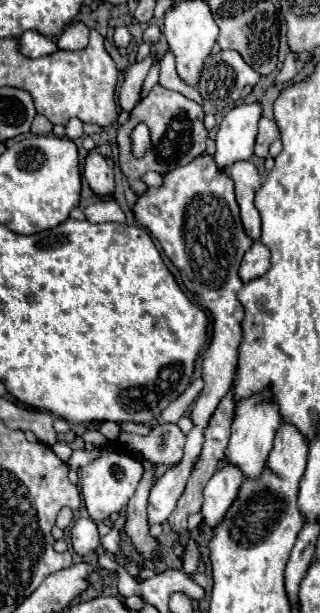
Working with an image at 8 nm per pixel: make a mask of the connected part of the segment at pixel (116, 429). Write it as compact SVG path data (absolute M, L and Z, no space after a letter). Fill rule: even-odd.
M111 421L102 422L99 431L108 439L114 440L119 437L122 430L119 424Z

